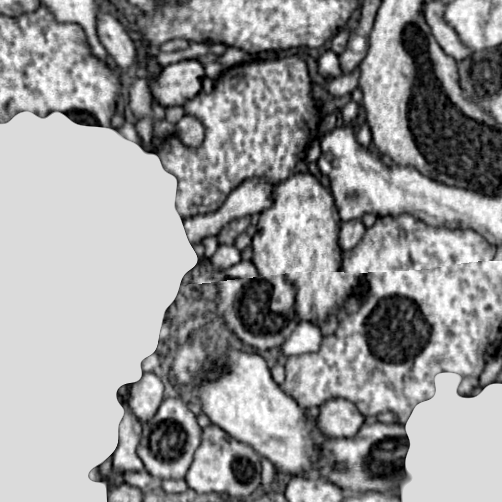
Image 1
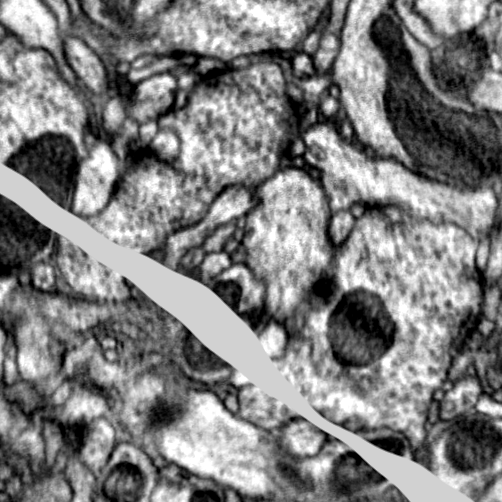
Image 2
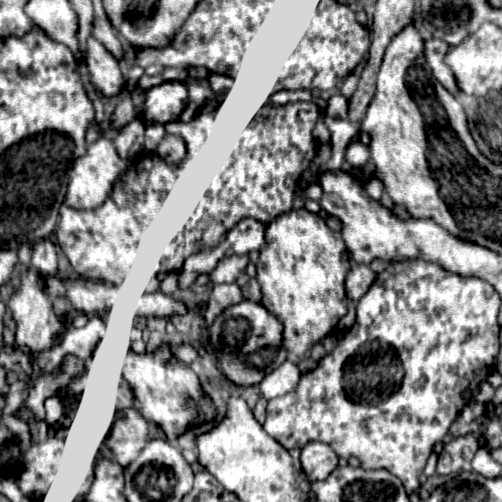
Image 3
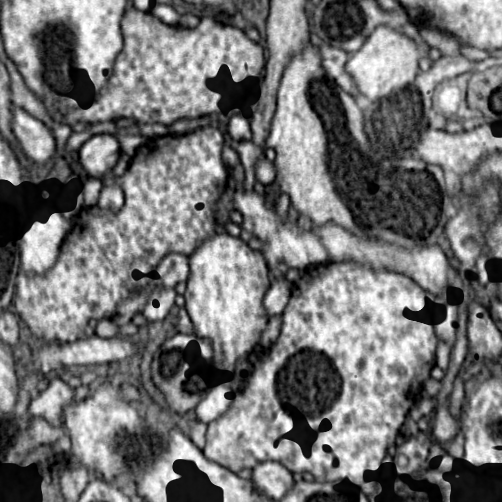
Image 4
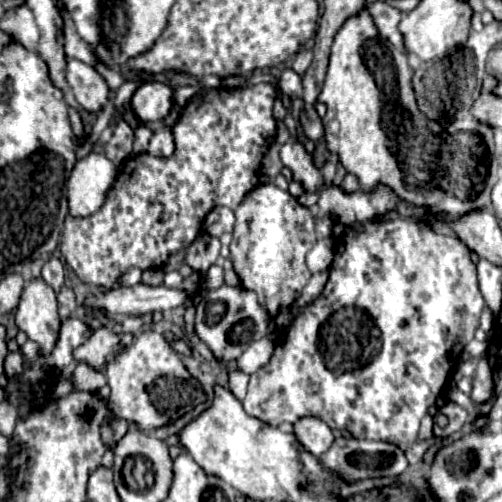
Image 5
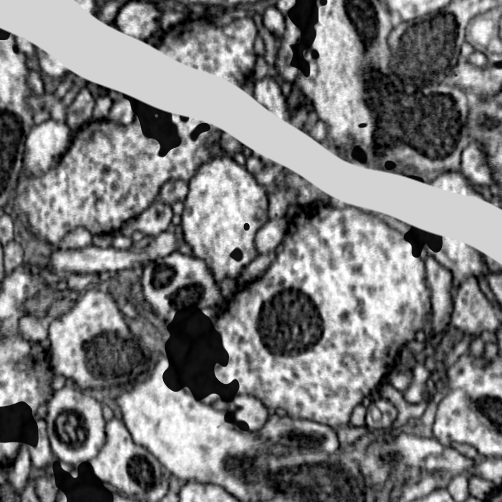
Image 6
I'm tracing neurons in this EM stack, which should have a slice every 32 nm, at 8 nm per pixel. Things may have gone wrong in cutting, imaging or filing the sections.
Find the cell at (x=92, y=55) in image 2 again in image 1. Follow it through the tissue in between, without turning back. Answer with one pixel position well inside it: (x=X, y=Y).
(x=111, y=34)

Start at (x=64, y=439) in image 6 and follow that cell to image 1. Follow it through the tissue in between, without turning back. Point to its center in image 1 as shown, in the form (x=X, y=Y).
(x=167, y=445)

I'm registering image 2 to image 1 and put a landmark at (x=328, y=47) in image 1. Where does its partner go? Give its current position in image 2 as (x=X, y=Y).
(x=300, y=48)

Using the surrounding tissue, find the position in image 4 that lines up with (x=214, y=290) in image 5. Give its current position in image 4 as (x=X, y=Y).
(x=170, y=338)

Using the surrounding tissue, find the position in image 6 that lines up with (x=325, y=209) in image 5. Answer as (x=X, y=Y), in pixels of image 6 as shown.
(x=281, y=187)

